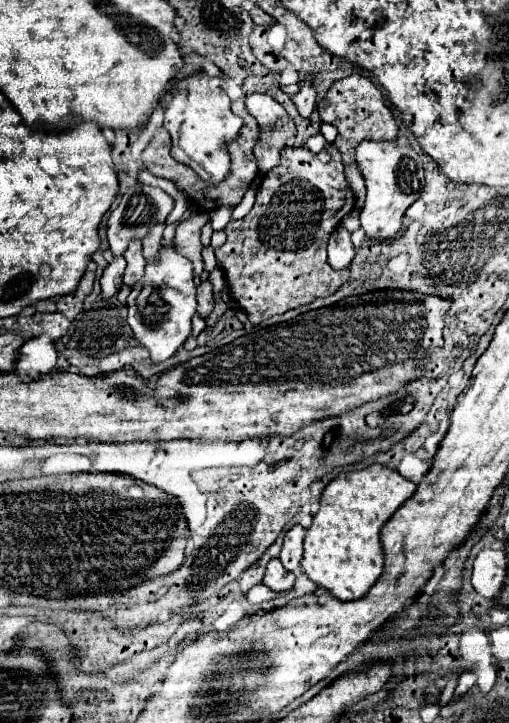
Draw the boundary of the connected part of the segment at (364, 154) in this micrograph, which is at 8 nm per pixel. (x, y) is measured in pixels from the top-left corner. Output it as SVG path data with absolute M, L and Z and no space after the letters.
M362 141L356 147L356 161L366 181L366 203L360 211L360 225L372 239L392 239L400 227L404 211L420 197L422 189L422 159L408 145L396 141Z

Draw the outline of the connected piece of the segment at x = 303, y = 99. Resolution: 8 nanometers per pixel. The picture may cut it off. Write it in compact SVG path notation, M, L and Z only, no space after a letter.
M310 77L300 83L300 91L292 97L292 101L302 117L310 117L310 113L316 109L316 89L312 87Z

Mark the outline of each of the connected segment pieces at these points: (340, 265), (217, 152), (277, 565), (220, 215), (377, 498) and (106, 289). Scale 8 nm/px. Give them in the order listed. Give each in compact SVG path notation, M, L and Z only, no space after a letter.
M342 225L336 227L328 239L328 261L334 269L346 269L354 257L354 245L350 241L350 231Z
M204 71L176 83L176 91L166 105L164 127L172 135L172 157L196 169L200 179L208 183L222 181L230 171L230 157L224 151L236 139L242 119L230 111L230 97L224 91L222 77L208 77Z
M272 559L266 567L266 575L264 575L264 583L272 589L272 591L288 591L292 589L296 581L296 575L288 569L282 567L280 559Z
M220 207L220 209L215 209L209 212L210 222L214 231L222 230L231 220L233 208L230 207Z
M370 465L362 471L336 475L322 491L320 511L306 531L302 573L342 601L364 597L384 571L384 551L380 541L382 525L414 493L416 485L386 465Z
M114 257L104 273L102 273L102 279L100 279L100 285L102 285L102 297L104 299L110 299L114 297L118 291L120 291L120 285L122 285L122 275L124 275L124 267L126 267L126 261L124 257Z

